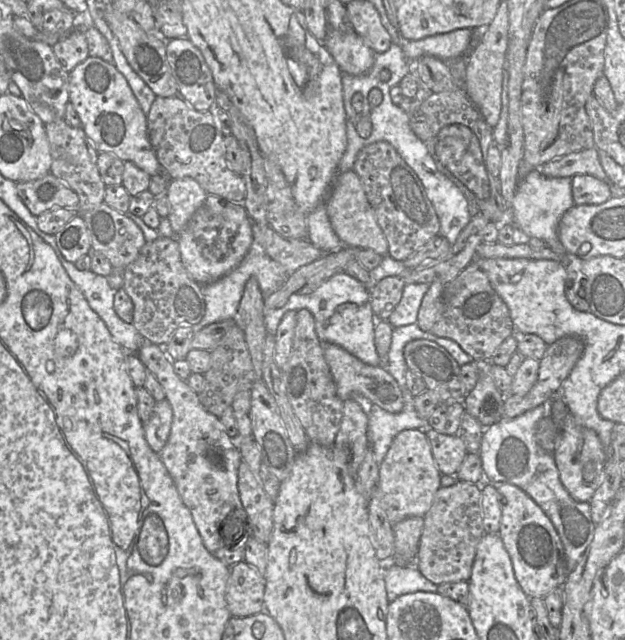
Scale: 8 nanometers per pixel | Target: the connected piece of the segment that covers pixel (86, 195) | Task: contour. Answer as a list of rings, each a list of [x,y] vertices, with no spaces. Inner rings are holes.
[[[59,119],[45,124],[45,131],[52,157],[50,173],[78,195],[78,212],[85,212],[104,202],[106,185],[102,181],[97,167],[99,152],[88,139],[82,127],[71,127],[64,119]]]

